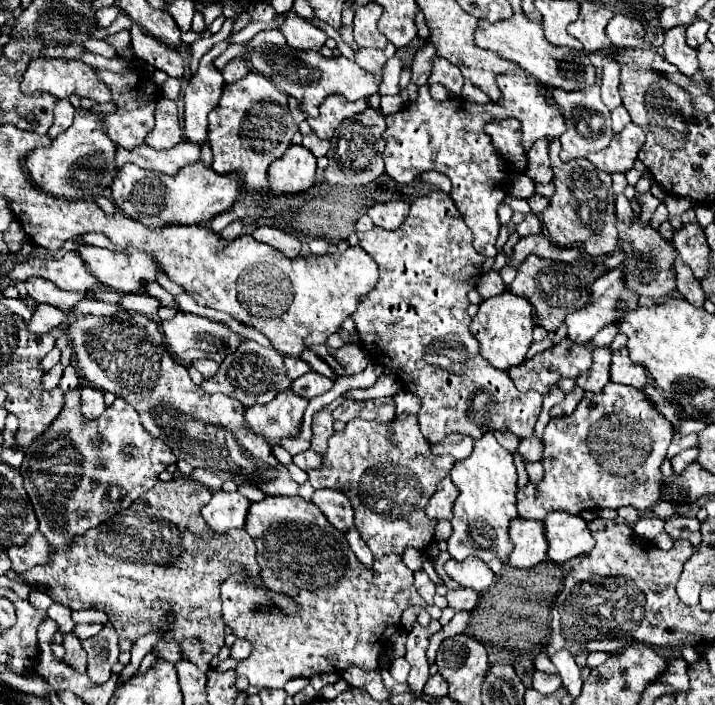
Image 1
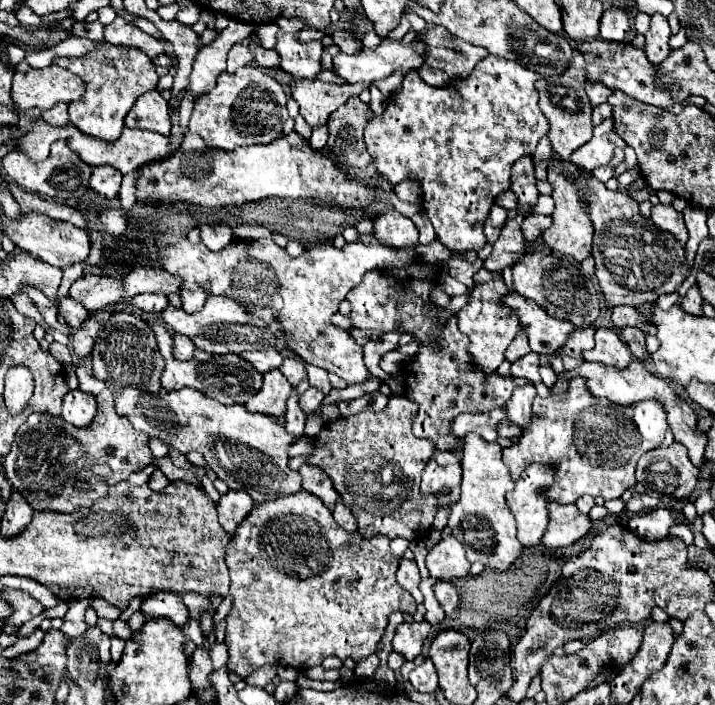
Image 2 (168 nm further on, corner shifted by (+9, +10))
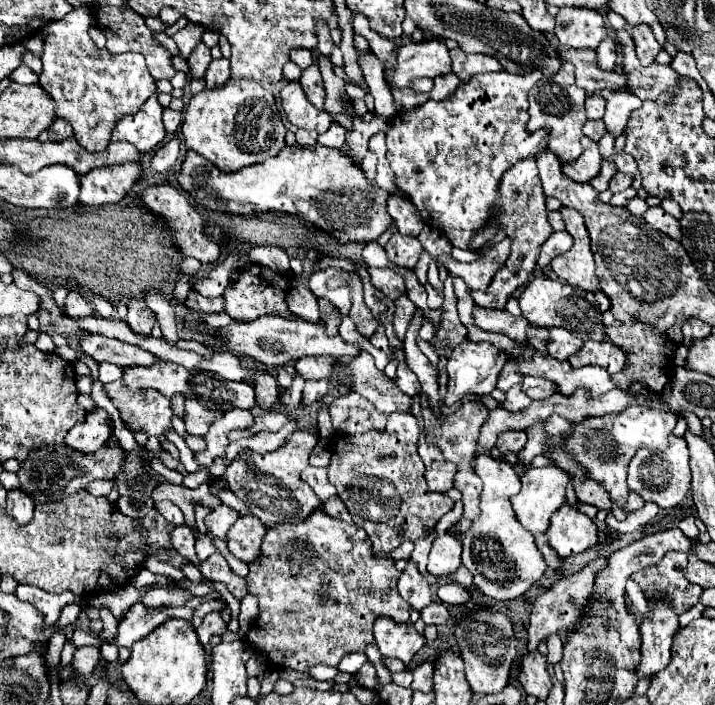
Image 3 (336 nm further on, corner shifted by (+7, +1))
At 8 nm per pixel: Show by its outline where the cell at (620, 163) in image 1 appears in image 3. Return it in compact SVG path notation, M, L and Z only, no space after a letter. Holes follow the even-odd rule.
M589 137L581 139L581 147L583 147L581 157L563 163L563 173L577 183L589 183L601 169L601 153L597 149L597 143L591 141Z

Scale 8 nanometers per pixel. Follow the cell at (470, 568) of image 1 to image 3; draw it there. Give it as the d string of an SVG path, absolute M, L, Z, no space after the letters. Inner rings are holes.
M449 533L435 537L433 547L429 551L427 571L435 577L451 575L461 565L461 543Z

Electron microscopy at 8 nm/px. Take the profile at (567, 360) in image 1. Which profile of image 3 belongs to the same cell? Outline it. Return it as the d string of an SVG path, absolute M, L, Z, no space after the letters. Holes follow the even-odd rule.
M523 377L521 385L523 385L523 391L527 391L531 399L547 399L559 391L553 381L539 379L539 377Z

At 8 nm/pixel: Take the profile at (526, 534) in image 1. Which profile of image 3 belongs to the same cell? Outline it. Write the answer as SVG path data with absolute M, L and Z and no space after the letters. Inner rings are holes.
M547 465L541 469L529 469L521 477L521 491L513 497L513 509L517 515L517 521L529 531L529 533L545 533L549 525L549 517L565 503L565 489L569 485L569 473L559 469L557 465Z

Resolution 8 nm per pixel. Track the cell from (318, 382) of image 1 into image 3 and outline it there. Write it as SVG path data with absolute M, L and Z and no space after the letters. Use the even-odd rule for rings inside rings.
M283 365L277 369L277 383L281 389L285 389L291 381L293 381L293 375L295 375L295 367L293 365Z

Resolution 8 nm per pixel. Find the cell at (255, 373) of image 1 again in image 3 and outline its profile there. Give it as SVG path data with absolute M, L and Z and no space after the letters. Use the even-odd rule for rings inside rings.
M157 359L159 365L155 365L155 369L143 369L143 367L127 367L123 369L123 383L131 389L131 391L139 391L139 389L155 389L161 395L165 395L167 399L171 399L175 393L183 393L185 397L197 399L203 407L207 409L251 409L255 405L255 391L249 383L243 381L227 381L223 377L215 377L213 373L203 373L203 371L189 371L183 369L181 365L175 363L165 363L161 359Z

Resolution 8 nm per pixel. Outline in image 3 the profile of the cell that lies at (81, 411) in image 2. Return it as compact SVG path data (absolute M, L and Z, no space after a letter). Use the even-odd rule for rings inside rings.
M105 409L89 411L89 417L75 425L67 437L65 445L77 453L95 453L103 447L105 439L111 435L111 429L107 425L107 413Z

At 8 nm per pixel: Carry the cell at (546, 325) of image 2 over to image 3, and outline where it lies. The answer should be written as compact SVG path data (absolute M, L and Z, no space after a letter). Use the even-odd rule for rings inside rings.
M483 307L473 309L473 323L475 323L475 327L479 327L483 331L507 335L509 339L513 339L517 343L527 341L525 331L531 327L531 323L523 315L515 317L515 315L507 313L505 309L483 309Z

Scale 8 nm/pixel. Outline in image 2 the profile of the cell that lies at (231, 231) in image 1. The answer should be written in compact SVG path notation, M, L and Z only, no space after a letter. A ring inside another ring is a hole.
M203 224L201 238L209 250L217 252L233 240L233 228L229 224Z

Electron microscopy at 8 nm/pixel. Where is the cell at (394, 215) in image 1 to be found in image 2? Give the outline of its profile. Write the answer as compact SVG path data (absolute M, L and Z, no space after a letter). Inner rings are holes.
M395 208L385 210L383 214L371 218L373 228L377 238L385 244L385 246L395 246L395 248L409 248L417 244L417 228L415 224L399 214Z

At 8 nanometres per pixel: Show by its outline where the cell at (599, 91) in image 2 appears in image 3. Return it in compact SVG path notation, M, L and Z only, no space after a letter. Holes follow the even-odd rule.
M589 95L585 101L585 109L587 109L587 117L589 119L603 119L605 115L605 99L599 95Z

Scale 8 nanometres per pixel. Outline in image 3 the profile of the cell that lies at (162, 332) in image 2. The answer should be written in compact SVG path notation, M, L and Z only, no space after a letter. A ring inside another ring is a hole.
M145 301L127 303L127 325L139 335L145 337L151 335L151 327L155 325L155 315L151 313L151 309L147 309Z

